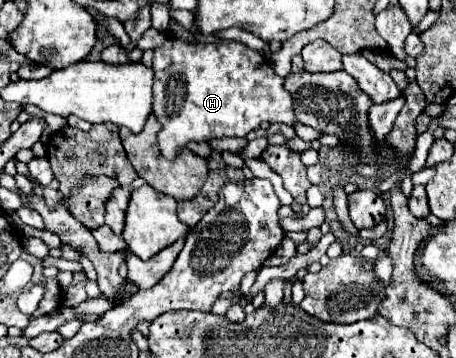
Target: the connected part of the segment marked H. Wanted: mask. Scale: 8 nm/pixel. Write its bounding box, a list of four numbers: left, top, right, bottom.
[153,35,297,157]

